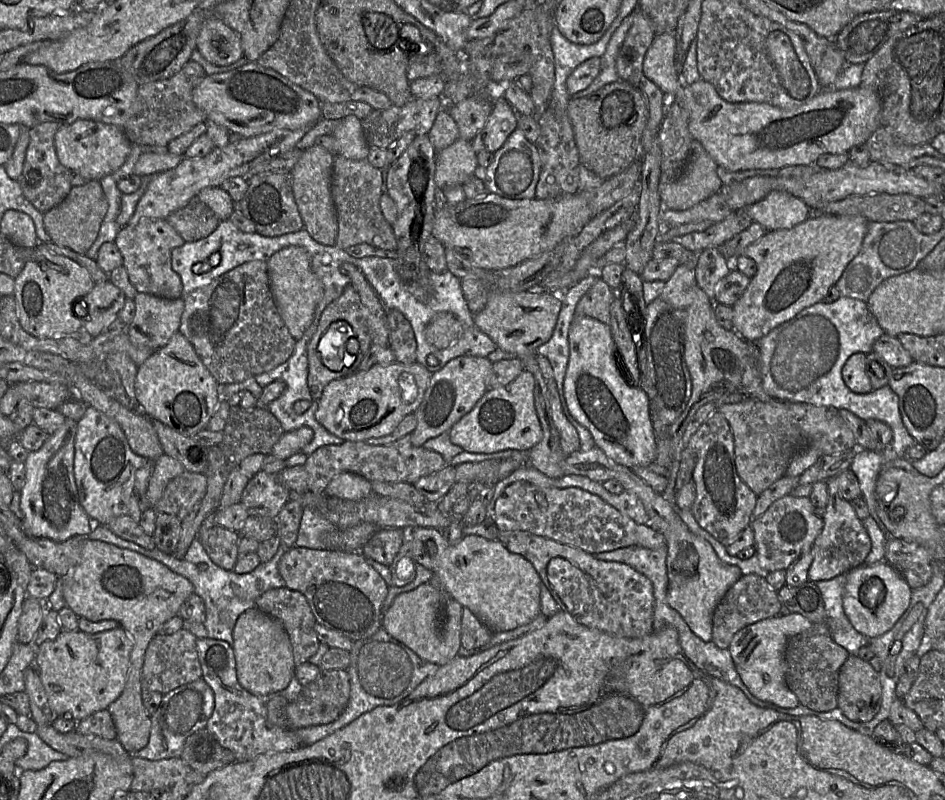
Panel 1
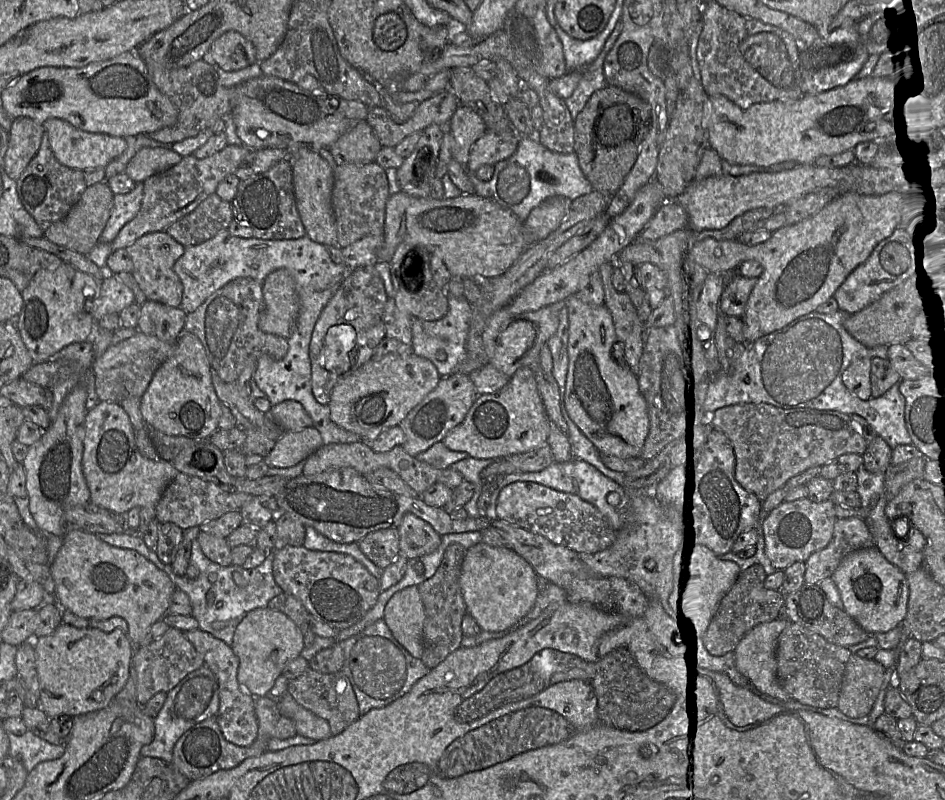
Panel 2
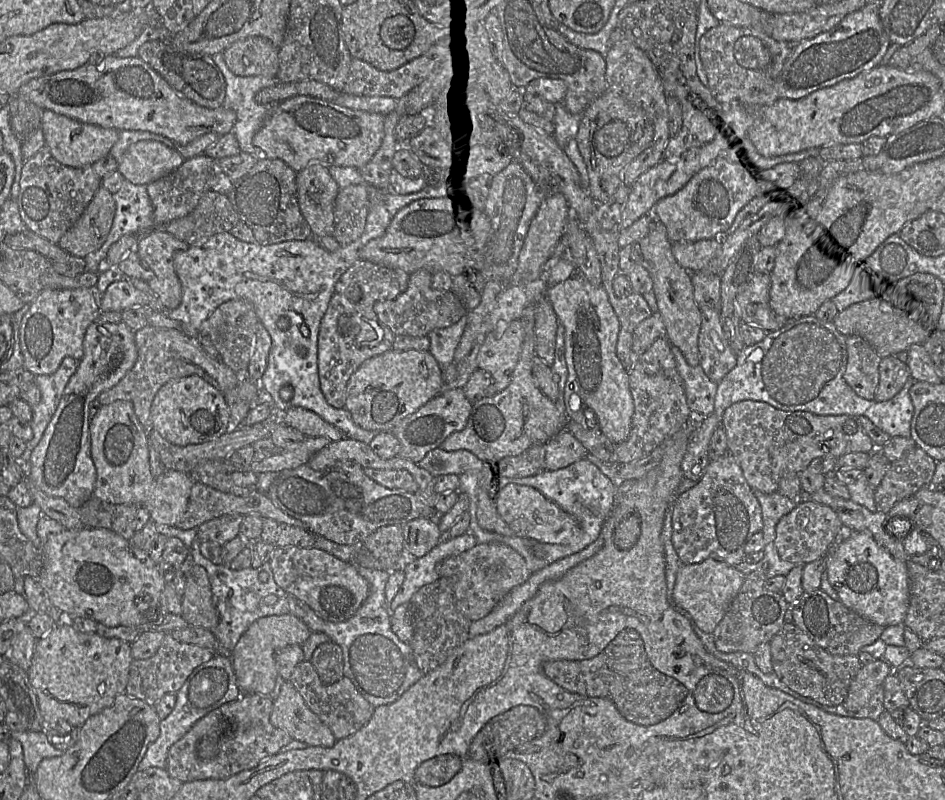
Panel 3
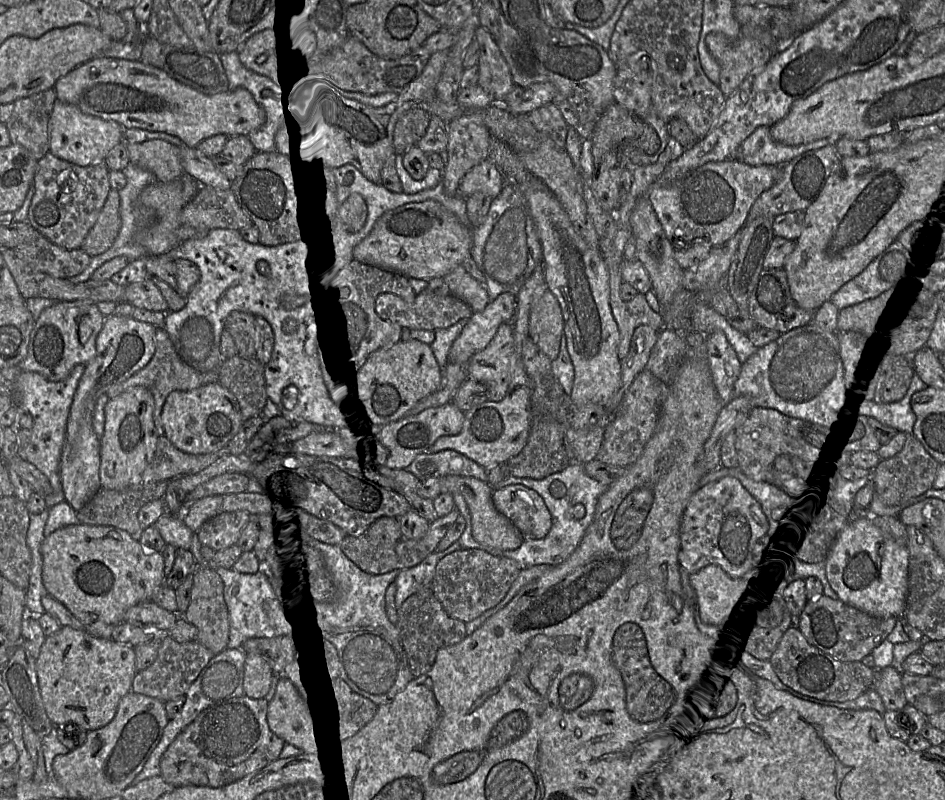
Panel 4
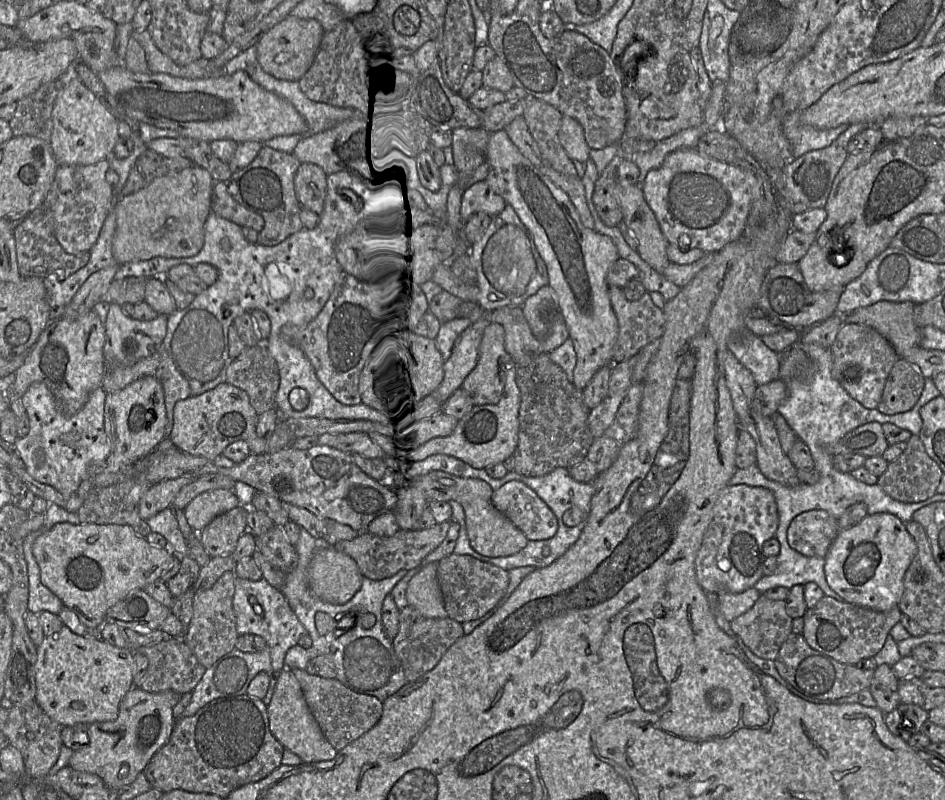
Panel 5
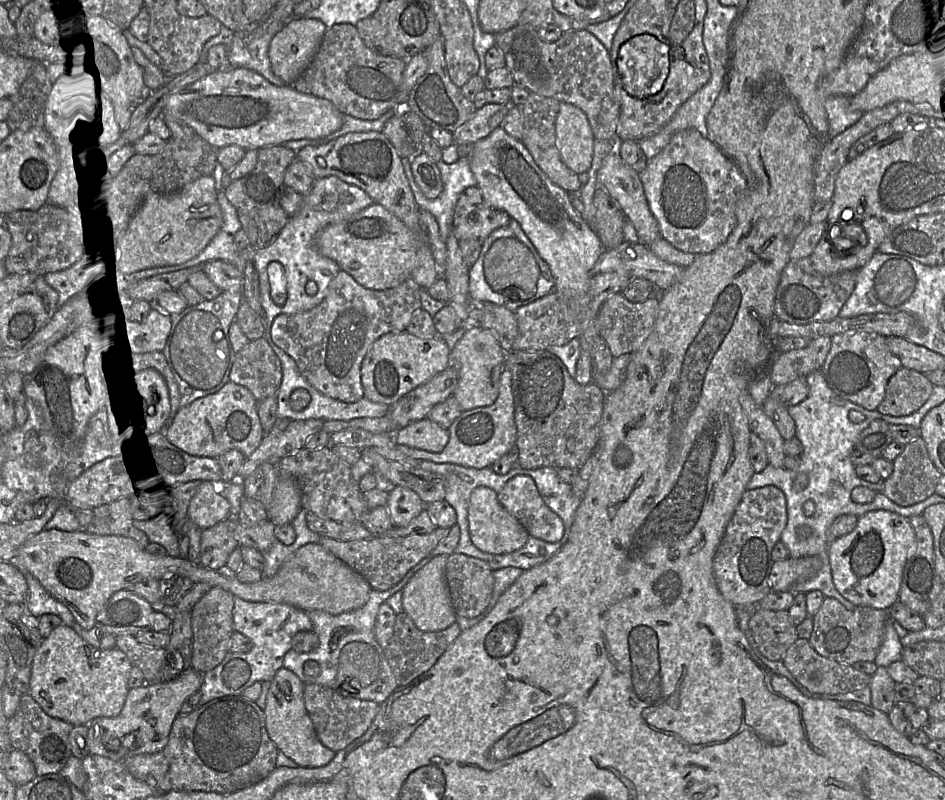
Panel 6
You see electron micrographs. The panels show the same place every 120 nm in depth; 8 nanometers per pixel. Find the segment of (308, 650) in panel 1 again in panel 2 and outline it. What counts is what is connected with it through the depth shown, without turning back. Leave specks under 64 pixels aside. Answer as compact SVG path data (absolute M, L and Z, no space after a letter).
M283 592L272 598L267 605L267 608L280 611L287 615L302 632L304 646L309 647L312 645L316 635L311 631L309 626L311 614L299 599Z

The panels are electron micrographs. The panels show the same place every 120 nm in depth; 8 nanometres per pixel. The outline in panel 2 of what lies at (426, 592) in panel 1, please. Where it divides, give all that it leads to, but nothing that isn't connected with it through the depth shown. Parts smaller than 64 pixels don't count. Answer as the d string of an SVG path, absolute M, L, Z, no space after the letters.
M418 586L396 592L385 606L383 620L394 638L413 657L421 659L425 609Z

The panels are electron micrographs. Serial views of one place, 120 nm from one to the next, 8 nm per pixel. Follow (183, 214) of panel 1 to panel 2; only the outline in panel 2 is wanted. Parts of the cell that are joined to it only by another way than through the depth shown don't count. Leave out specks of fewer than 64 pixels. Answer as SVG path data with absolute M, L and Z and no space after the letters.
M213 193L165 231L177 242L189 247L213 238L227 229L233 219L231 202L224 201Z

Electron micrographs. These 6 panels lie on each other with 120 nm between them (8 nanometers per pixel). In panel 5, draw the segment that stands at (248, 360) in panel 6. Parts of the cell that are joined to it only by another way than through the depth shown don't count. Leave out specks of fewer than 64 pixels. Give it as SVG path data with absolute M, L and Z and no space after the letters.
M265 343L247 347L226 370L226 382L245 391L259 415L276 408L275 396L280 377L275 359Z

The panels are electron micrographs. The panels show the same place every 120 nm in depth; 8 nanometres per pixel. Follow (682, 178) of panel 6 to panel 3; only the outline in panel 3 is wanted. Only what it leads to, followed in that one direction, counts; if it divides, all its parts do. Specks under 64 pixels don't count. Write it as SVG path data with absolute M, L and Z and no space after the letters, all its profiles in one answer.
M718 159L687 182L673 195L660 199L652 215L662 222L672 243L719 238L737 214L755 197L774 194L787 188L799 173L799 163L778 162L768 165L738 165Z

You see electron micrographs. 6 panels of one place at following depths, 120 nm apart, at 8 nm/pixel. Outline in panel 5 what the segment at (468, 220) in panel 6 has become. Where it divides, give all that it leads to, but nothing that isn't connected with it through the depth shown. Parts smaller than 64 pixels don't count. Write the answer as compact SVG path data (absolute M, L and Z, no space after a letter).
M482 180L463 190L460 217L463 222L477 212L484 212L493 217L500 214L506 204L505 200Z

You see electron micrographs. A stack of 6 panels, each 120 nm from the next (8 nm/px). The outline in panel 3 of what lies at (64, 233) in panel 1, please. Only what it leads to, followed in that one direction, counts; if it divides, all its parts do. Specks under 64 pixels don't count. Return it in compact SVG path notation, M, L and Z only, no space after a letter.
M101 185L83 214L57 245L70 255L84 258L104 244L114 215L113 196Z

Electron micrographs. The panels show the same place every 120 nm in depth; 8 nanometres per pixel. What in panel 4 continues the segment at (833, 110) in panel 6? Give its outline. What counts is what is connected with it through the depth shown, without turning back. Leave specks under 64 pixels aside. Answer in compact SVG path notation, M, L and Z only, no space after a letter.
M770 127L755 129L737 149L735 158L751 166L782 166L793 158L835 143L839 138L825 138L796 146L785 145L773 140Z

